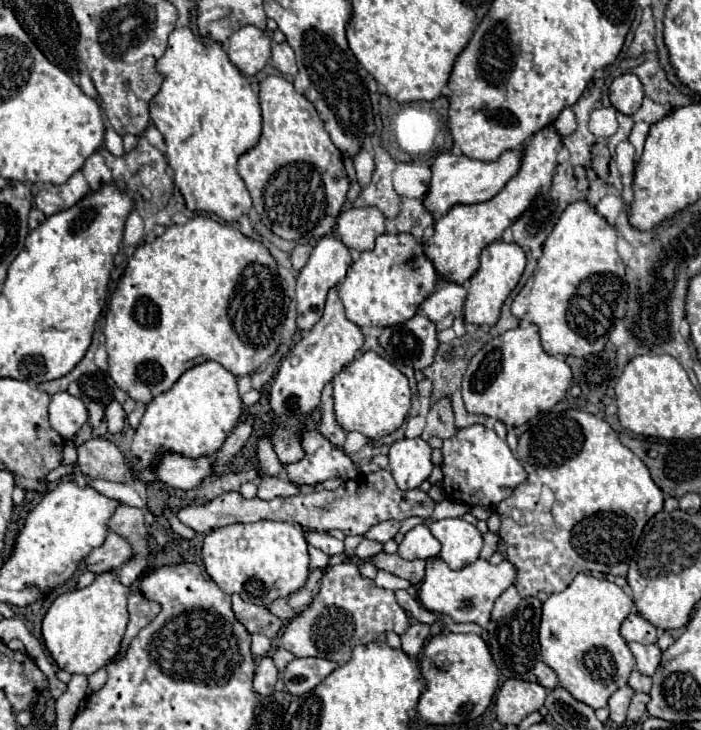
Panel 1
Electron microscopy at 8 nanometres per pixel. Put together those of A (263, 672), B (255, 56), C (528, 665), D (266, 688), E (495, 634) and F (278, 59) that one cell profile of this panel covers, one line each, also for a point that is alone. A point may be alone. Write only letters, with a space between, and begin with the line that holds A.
A D
B
C E
F

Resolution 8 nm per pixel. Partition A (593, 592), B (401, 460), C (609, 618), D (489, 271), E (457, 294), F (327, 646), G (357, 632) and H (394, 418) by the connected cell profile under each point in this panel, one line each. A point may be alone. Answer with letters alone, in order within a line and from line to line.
A C
B
D
E
F G
H

